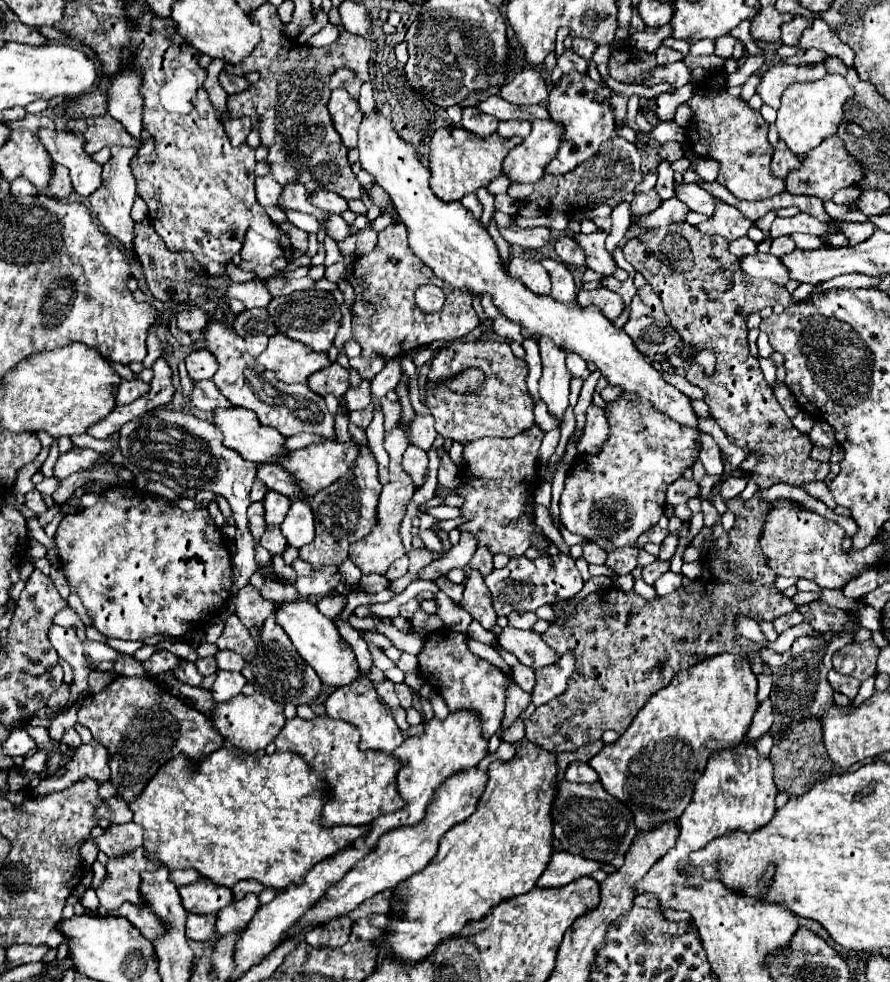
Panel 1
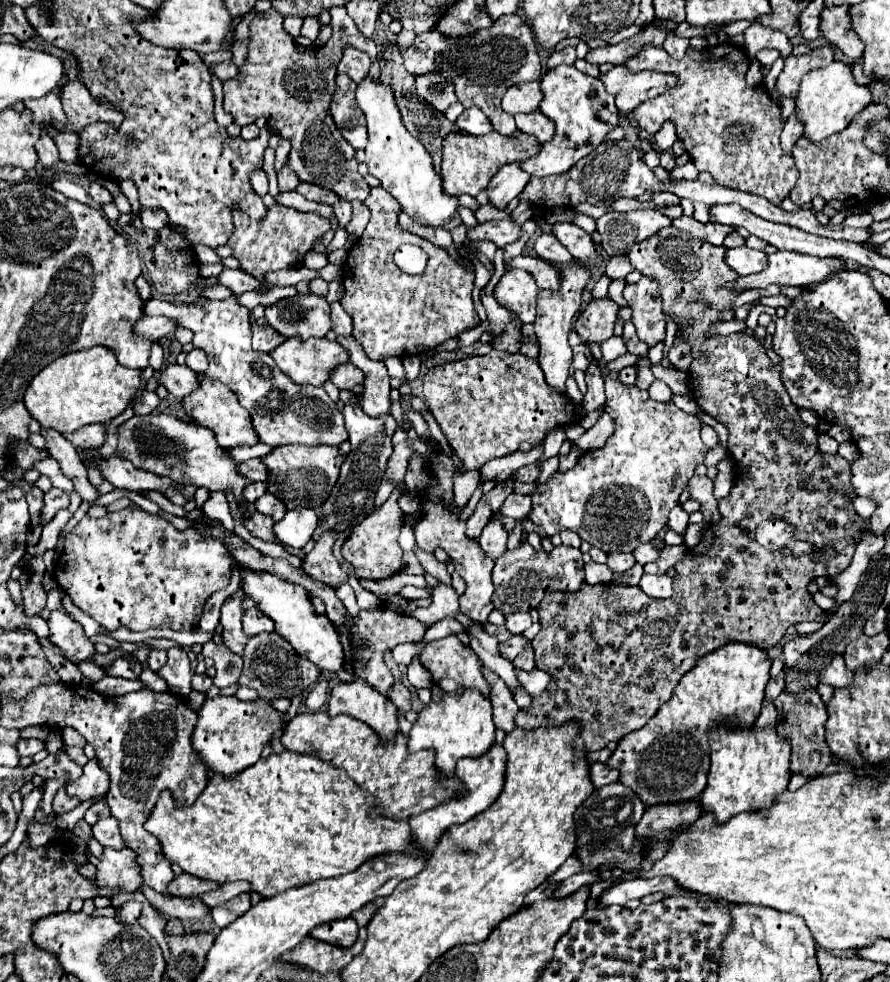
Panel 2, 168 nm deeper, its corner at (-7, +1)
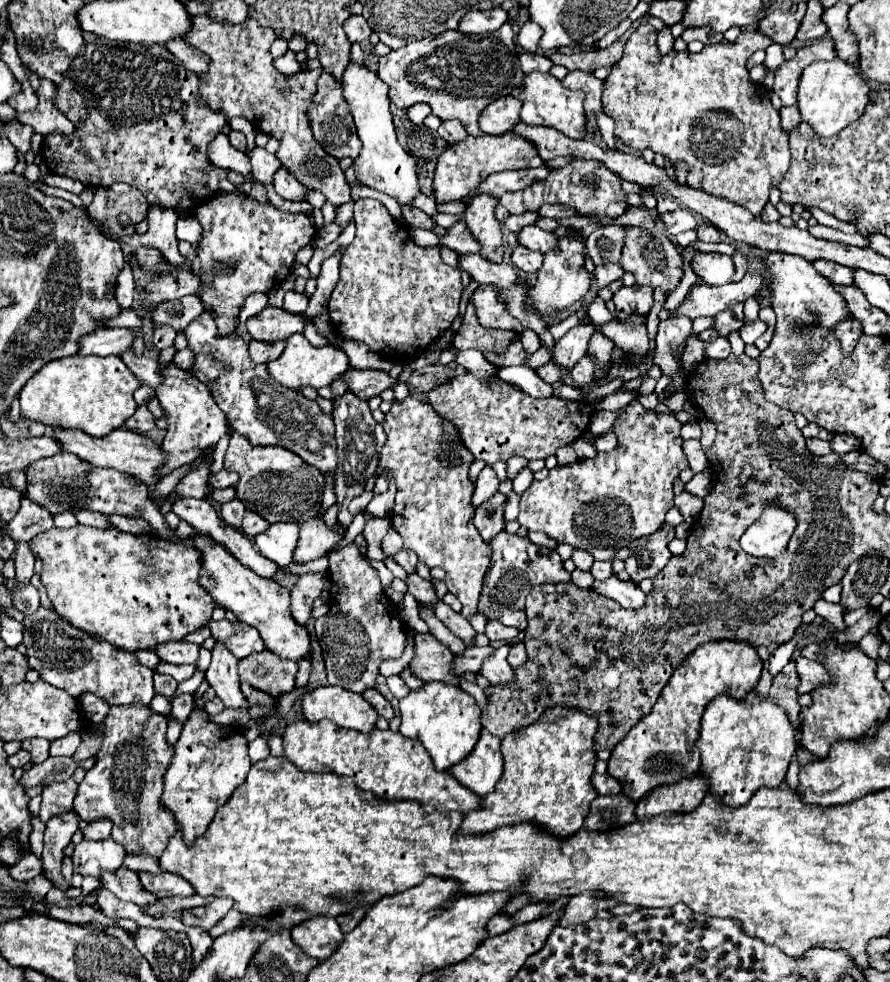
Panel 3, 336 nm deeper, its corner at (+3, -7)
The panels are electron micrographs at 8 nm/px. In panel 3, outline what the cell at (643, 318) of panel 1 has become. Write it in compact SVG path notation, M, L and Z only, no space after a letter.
M622 286L618 292L614 292L612 302L616 306L616 316L622 322L626 322L632 316L646 318L654 304L652 288L650 286L630 286L630 288Z

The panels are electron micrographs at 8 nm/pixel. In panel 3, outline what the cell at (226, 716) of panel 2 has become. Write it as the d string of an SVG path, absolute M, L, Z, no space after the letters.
M194 708L190 720L182 726L182 734L174 746L176 754L164 776L162 804L176 814L178 828L184 832L186 844L206 832L216 810L226 804L230 794L246 780L252 766L248 756L248 740L242 728L222 726L208 718L208 712Z

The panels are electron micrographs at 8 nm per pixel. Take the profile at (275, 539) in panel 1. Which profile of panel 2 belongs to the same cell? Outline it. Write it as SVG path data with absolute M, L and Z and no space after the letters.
M252 512L252 516L244 520L244 526L246 526L246 530L248 530L252 536L256 536L256 538L262 538L262 540L266 540L266 542L274 542L274 540L276 540L276 536L274 536L274 532L272 532L274 522L272 522L270 516L264 516L264 514L260 514L260 512Z

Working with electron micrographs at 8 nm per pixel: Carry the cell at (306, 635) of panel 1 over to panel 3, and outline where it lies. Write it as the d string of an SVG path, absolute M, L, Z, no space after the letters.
M198 536L196 546L202 552L202 588L212 594L216 604L232 610L240 622L254 626L270 652L282 656L284 660L310 660L310 632L290 614L290 590L272 578L266 580L250 572L250 568L234 560L234 556L230 556L230 552L226 552L226 548L210 536Z

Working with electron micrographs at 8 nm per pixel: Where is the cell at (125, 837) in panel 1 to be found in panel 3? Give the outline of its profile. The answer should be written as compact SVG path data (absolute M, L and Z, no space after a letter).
M110 820L90 822L88 828L84 830L84 838L86 840L106 840L106 838L110 838L110 830L112 830Z

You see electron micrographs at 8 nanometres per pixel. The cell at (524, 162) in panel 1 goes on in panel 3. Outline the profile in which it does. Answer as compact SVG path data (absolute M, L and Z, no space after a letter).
M474 196L468 204L468 210L464 214L464 220L474 234L474 238L482 244L480 254L486 256L492 262L502 262L502 230L500 222L494 214L494 208L498 204L496 196Z

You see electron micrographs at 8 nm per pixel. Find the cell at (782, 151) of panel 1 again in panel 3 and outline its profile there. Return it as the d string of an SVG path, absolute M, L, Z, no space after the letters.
M782 106L782 108L780 108L780 118L782 118L782 128L784 128L784 132L794 130L794 128L802 122L800 112L798 112L796 106Z

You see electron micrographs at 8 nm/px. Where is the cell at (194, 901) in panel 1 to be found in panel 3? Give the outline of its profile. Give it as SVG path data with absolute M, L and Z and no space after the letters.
M138 872L140 882L146 890L156 894L158 898L166 896L192 896L194 888L186 884L184 878L170 874L170 872L160 872L160 874L150 874L150 872Z

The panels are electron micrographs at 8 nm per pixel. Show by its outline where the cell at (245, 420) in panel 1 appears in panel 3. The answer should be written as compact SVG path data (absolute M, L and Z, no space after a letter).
M176 366L160 368L160 370L164 374L164 384L158 386L156 396L160 400L160 406L164 410L164 418L168 424L166 438L162 442L162 448L168 454L168 462L162 468L158 468L158 474L166 476L170 470L174 470L182 464L192 464L194 460L204 456L208 452L208 448L214 448L220 438L232 434L234 430L230 428L226 414L222 412L222 408L218 408L214 396L206 388L206 384L202 384L192 374L180 370Z

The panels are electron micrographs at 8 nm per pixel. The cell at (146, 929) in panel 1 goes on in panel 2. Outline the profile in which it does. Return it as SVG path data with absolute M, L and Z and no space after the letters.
M130 900L130 902L126 902L126 904L122 904L118 908L114 908L114 906L96 908L94 916L112 916L112 918L124 922L124 924L136 924L138 916L140 916L140 910L142 910L142 904Z

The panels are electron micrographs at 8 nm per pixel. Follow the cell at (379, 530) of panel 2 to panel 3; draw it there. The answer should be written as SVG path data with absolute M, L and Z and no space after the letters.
M354 542L346 548L332 550L328 562L330 578L338 586L344 586L342 594L332 600L330 612L316 618L316 636L324 650L328 682L346 688L346 684L362 680L366 688L374 688L380 662L386 658L400 658L406 646L404 628L394 628L394 620L398 620L398 614L394 614L396 606L386 598L378 570L366 560L360 546Z

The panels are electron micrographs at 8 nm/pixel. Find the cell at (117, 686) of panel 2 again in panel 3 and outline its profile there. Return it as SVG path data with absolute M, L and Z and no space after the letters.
M138 650L136 656L138 656L138 660L140 660L144 666L148 666L148 668L152 668L152 670L162 662L162 660L158 658L158 654L156 654L156 652L150 652L150 650Z

